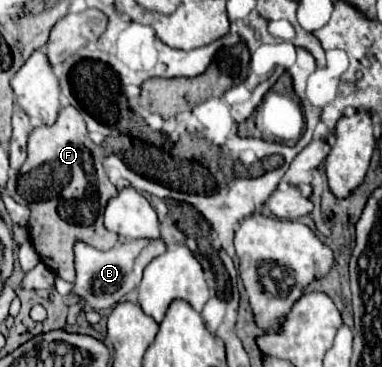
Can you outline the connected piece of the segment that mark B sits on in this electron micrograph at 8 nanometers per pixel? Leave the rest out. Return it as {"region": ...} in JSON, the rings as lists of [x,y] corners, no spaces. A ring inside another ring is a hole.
{"region":[[[75,240],[73,244],[75,252],[75,298],[89,304],[93,310],[107,310],[113,308],[123,300],[125,294],[129,294],[133,288],[137,288],[137,282],[141,282],[141,274],[145,266],[165,252],[163,240],[125,240],[117,244],[115,248],[103,252],[93,248],[91,244],[83,240]]]}

